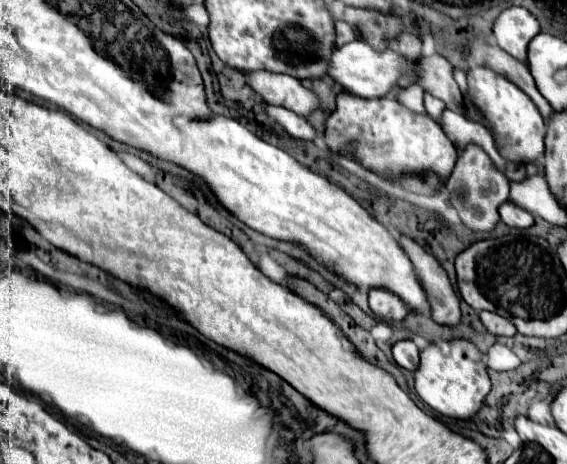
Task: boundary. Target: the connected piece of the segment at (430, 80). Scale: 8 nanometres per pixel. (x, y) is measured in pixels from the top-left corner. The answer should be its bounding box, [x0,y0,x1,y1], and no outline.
[414,53,466,115]

